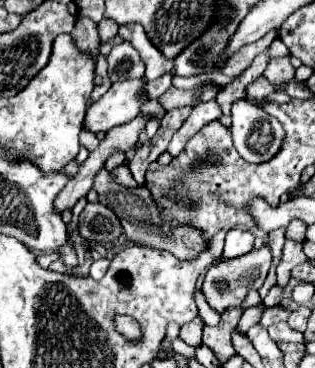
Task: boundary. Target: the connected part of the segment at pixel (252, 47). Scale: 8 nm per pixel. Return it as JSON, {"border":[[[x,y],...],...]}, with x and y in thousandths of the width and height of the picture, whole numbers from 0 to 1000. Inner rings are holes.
{"border":[[[883,82],[851,87],[851,92],[832,98],[825,109],[768,125],[756,141],[743,141],[743,147],[737,147],[711,174],[705,174],[698,196],[717,201],[717,207],[737,207],[737,212],[762,207],[762,201],[768,201],[768,196],[800,174],[800,163],[806,163],[832,136],[844,136],[844,130],[863,120],[863,109],[870,109],[876,98],[883,98]]]}

